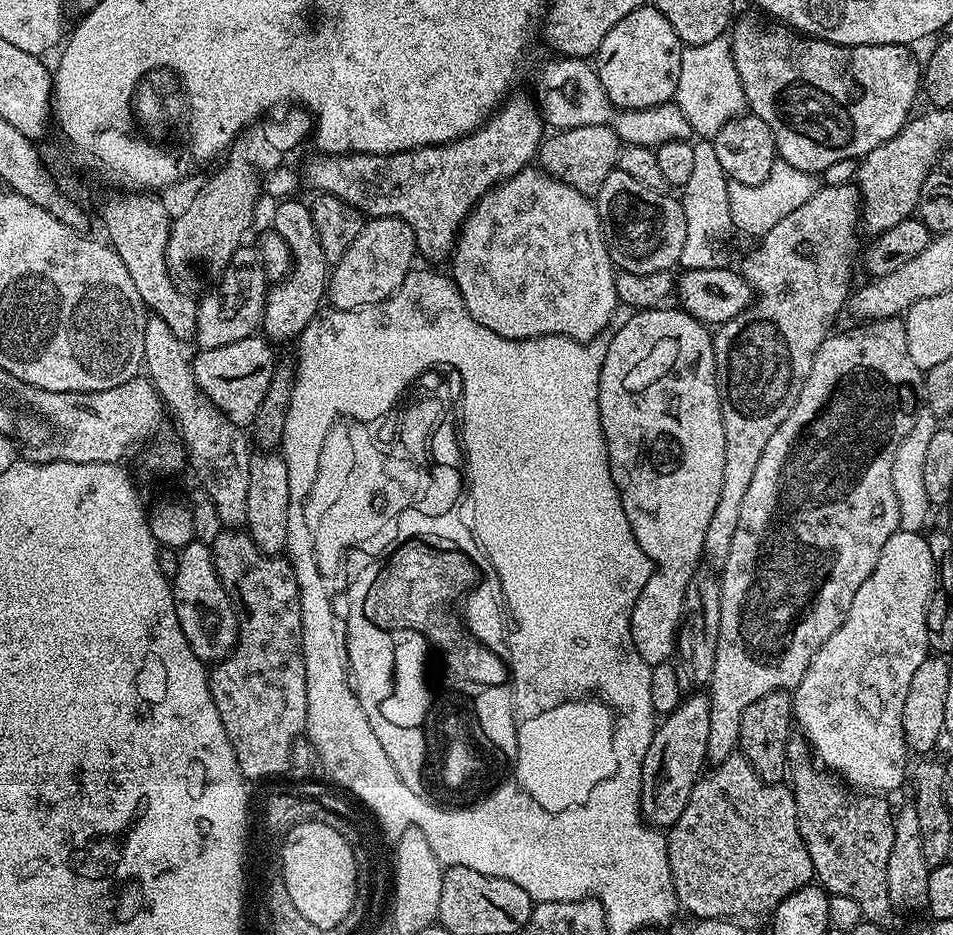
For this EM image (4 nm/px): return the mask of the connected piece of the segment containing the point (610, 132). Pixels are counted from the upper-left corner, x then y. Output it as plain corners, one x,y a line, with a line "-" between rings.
578,124
568,126
557,136
549,135
540,145
538,164
548,175
560,180
566,186
594,198
602,190
602,182
617,171
620,162
622,141
611,124

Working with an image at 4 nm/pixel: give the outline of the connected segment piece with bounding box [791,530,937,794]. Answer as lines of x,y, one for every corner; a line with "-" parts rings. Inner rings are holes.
898,530
886,542
886,546
882,546
882,554
878,558
878,566
874,566
870,578
866,578
866,582
862,582
862,586
858,586
858,594
854,594
854,602
850,602
850,610
846,614
842,626
838,626
838,630
834,630
834,634
830,634
830,638
826,638
826,642
820,647
818,654
814,654
814,658
802,678
802,682
794,689
794,695
791,697
792,715
795,723
798,725
798,728
804,731
801,732
803,739
808,741
815,759
825,769
835,773
843,783
851,786
861,794
889,794
888,792
894,791
904,780
904,771
908,768
910,749
903,732
903,707
906,704
906,694
909,693
910,682
913,681
915,670
930,656
926,614
928,613
928,603
936,583
936,567
934,566
934,558
930,558
930,546
928,545
927,535

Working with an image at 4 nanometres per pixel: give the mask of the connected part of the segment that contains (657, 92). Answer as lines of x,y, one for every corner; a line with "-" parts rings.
645,6
626,14
626,18
602,38
602,46
594,57
595,63
600,65
595,65
594,71
617,109
657,108
676,95
684,49
678,34
674,34
674,26
666,20
666,14
654,6

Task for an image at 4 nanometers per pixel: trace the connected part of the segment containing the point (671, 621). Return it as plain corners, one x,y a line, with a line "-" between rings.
661,306
645,308
637,311
616,333
611,333
606,358
602,362
600,389
598,390
598,406
602,434
608,451
610,474
614,478
614,486
620,495
626,518
630,522
630,530
634,530
634,538
638,538
638,546
650,558
654,569
651,578
642,588
638,602
634,602
634,610
630,614
630,634
634,638
634,650
642,654
642,662
653,666
669,663
676,655
676,638
680,634
680,624
684,620
684,599
686,586
690,586
690,578
704,560
704,543
706,529
710,527
710,518
714,514
714,506
718,506
718,494
722,491
722,474
726,470
726,430
722,426
722,406
720,405
720,387
716,385
716,355
712,345
713,333
689,312
679,307

